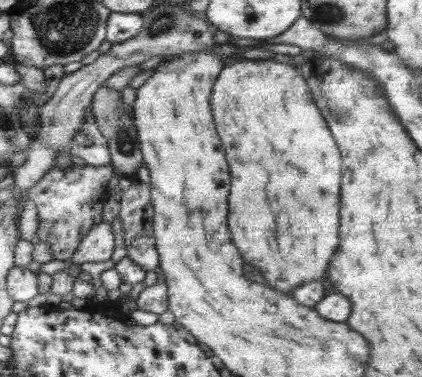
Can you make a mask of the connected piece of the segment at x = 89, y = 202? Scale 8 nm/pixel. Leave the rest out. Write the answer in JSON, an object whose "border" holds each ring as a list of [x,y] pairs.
{"border":[[[72,165],[72,167],[52,167],[42,178],[28,190],[28,199],[34,201],[38,211],[39,226],[37,235],[40,242],[50,245],[54,260],[70,260],[72,254],[78,250],[82,238],[94,227],[102,222],[102,207],[109,199],[108,181],[114,176],[114,165],[100,167],[93,165]]]}

